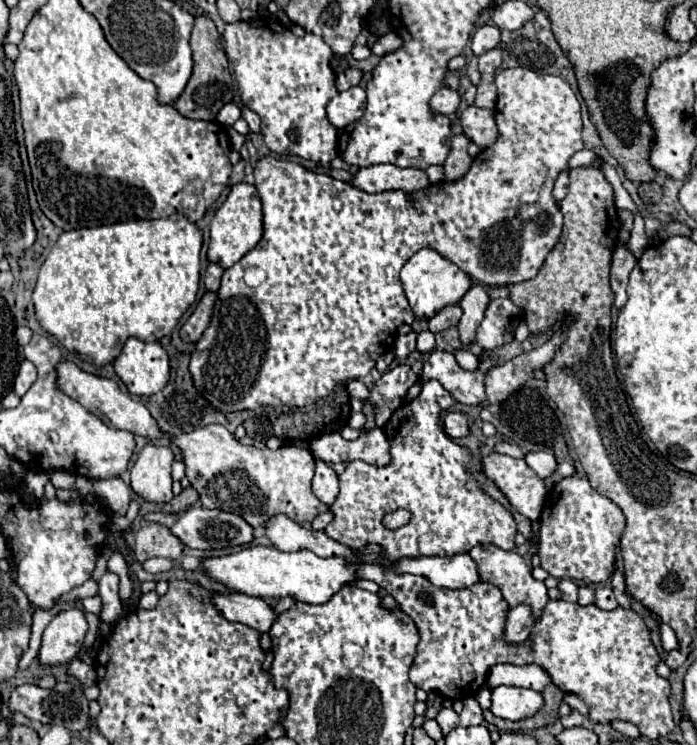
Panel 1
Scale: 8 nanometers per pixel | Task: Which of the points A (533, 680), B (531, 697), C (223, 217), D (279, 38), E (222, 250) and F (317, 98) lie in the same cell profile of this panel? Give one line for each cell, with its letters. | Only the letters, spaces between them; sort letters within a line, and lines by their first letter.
A
B
C E
D F

